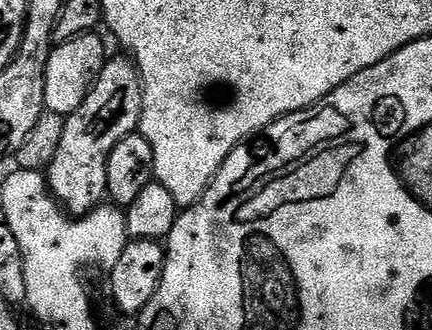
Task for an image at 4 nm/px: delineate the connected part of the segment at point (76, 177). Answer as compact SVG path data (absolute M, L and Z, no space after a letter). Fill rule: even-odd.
M127 56L105 60L92 90L74 112L64 117L62 143L46 170L48 189L65 213L82 217L105 200L106 159L126 135L137 132L142 115L140 72Z

